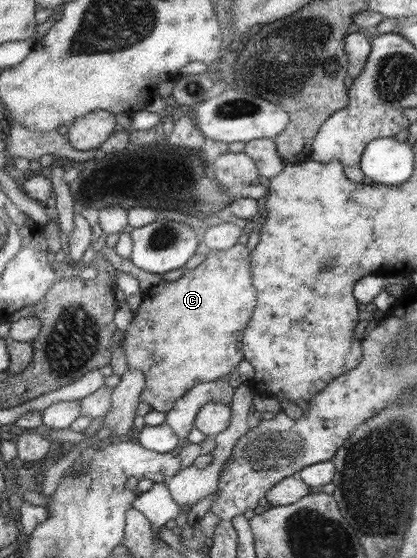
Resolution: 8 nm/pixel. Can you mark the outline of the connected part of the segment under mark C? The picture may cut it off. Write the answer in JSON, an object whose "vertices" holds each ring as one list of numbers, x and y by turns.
{"vertices":[[235,243,227,250,207,250,205,259,192,270,187,270,184,274,175,281,160,281,156,286,151,286,143,293,140,308,132,321,127,325,123,332,123,348,125,350,125,358,128,369,140,370,145,377,144,387,140,394,140,402,145,402,150,407,150,410,166,413,176,402,180,396,183,396,191,387,195,387,200,382,209,382,220,380,231,368,237,366,237,362,245,358,242,352,241,343,244,330,252,318,253,306,255,306,255,288,253,288,251,251,244,244]]}

